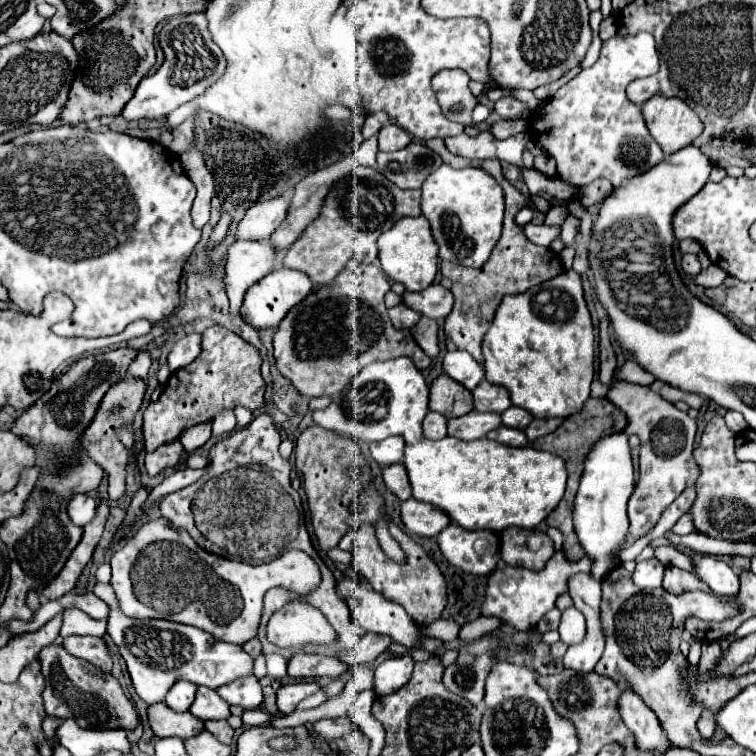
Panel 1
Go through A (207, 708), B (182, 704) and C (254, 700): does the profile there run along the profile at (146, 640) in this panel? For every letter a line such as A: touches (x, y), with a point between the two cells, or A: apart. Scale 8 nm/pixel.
A: touches (207, 687)
B: touches (176, 682)
C: touches (232, 681)

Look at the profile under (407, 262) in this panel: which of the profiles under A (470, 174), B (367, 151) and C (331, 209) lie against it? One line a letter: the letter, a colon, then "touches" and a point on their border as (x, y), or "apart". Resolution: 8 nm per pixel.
A: touches (432, 235)
B: apart
C: touches (394, 224)

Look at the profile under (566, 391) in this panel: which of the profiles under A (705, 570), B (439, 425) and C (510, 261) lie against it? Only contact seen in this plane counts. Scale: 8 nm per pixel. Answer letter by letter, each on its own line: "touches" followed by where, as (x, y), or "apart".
A: apart
B: apart
C: touches (500, 302)

